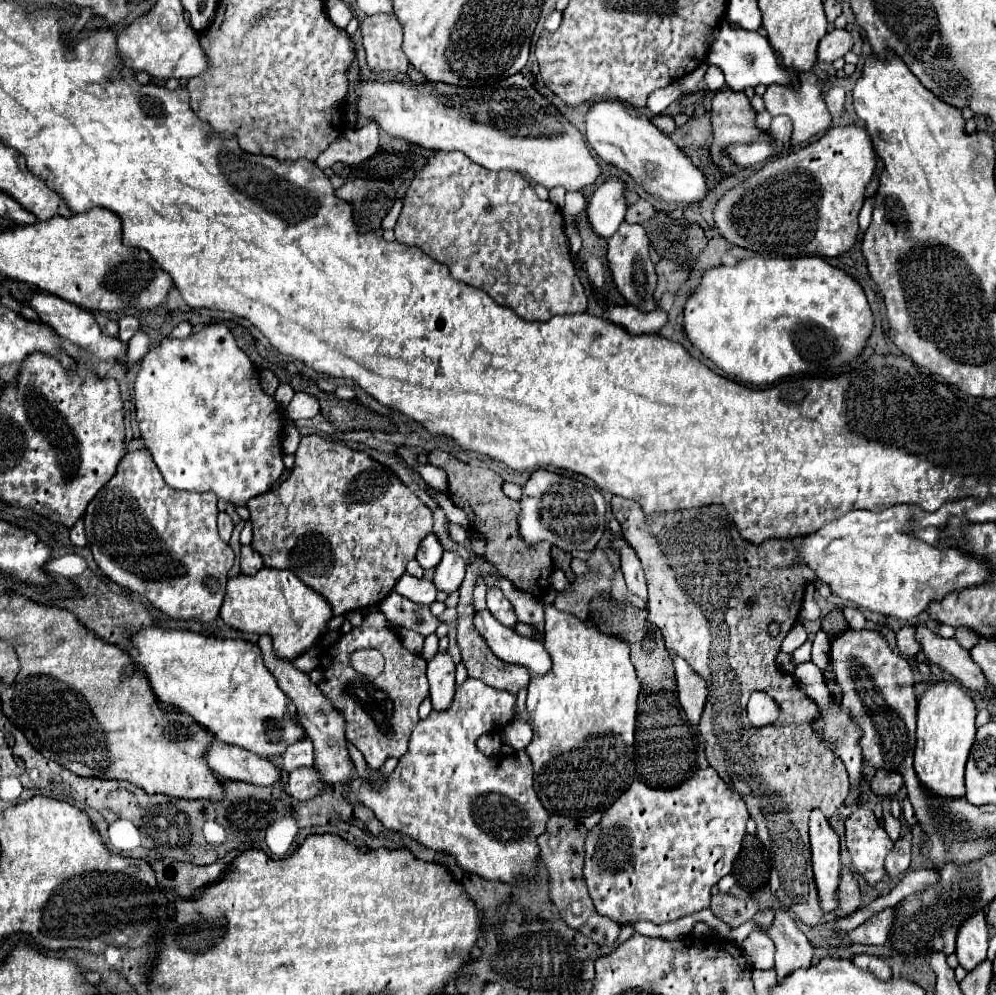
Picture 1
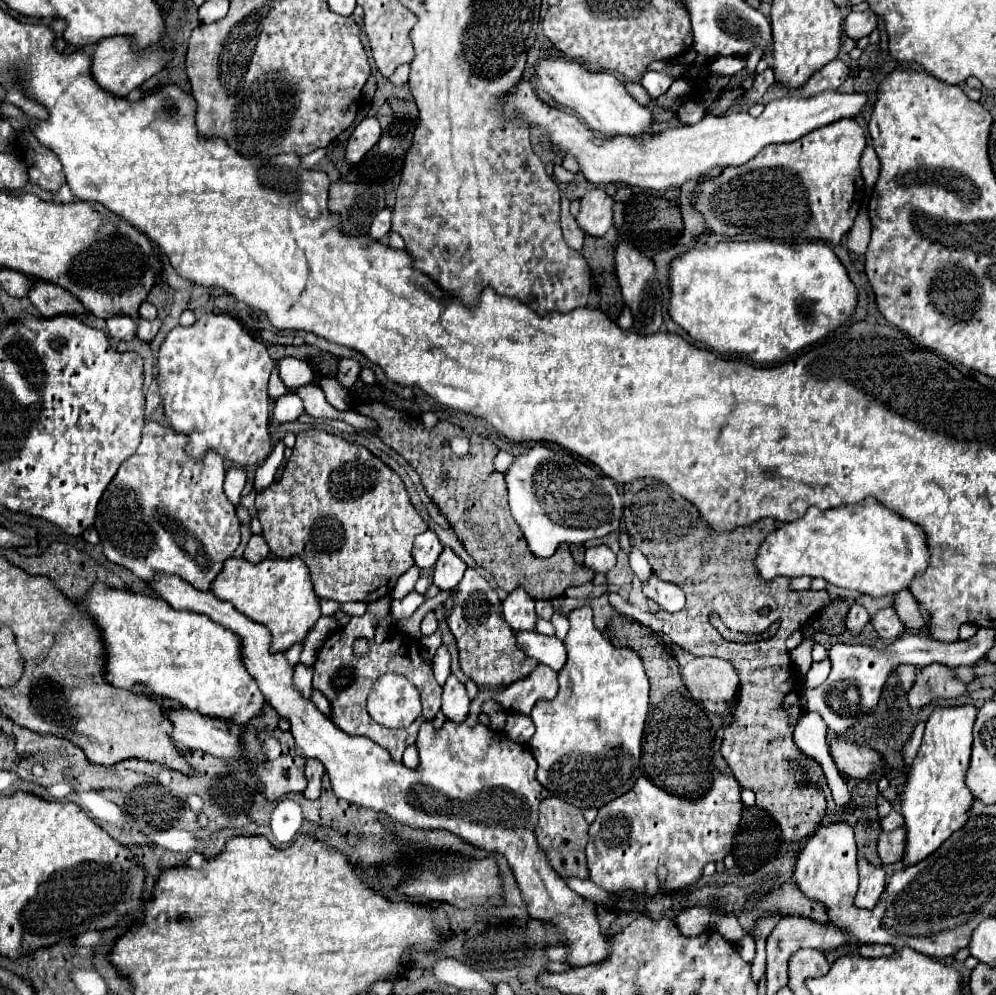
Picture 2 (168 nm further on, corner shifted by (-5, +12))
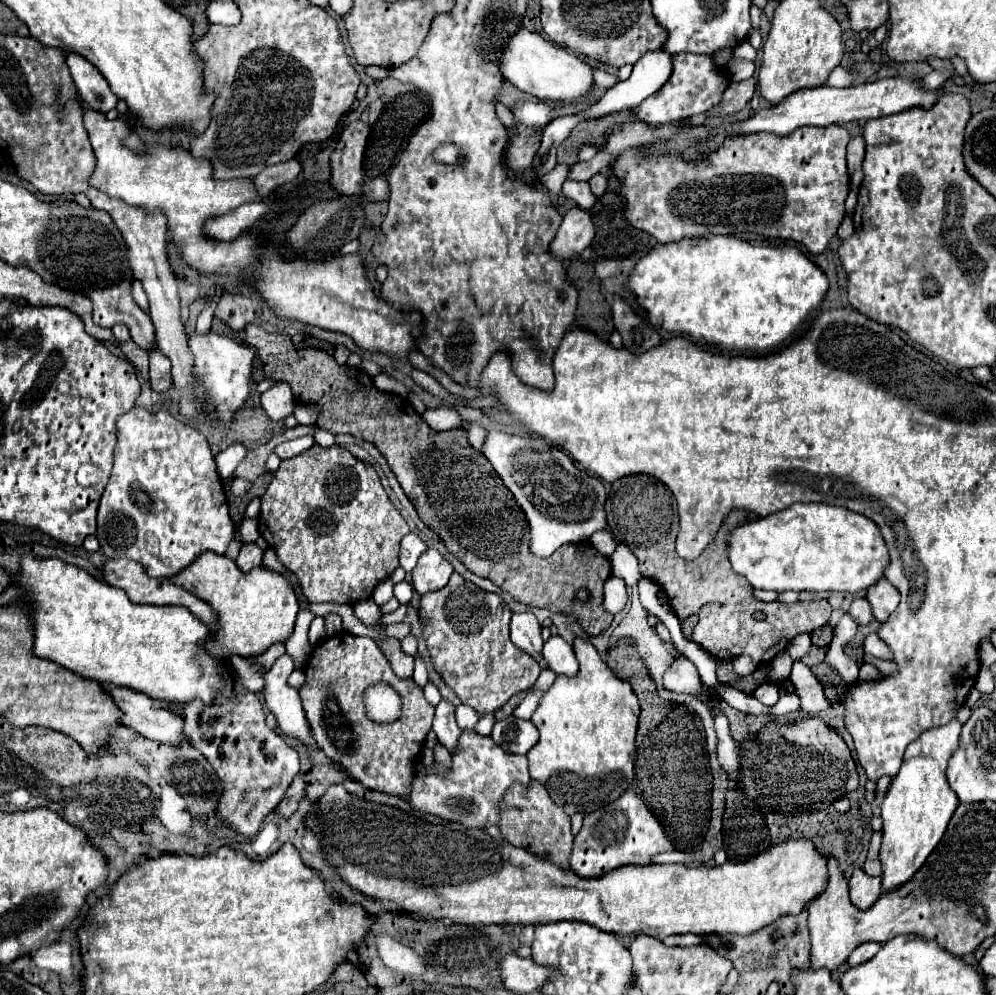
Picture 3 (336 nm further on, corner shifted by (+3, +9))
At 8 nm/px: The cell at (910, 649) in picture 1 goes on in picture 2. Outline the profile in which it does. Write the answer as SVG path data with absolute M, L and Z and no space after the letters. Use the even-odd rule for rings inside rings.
M892 607L882 609L872 619L872 623L874 623L874 629L878 631L878 635L884 637L884 639L898 639L906 633L906 625L900 621L900 617L894 613Z

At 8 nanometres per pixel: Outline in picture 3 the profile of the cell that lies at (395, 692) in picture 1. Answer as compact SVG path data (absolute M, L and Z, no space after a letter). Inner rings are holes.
M348 632L324 638L314 646L304 674L306 682L298 692L316 746L328 760L340 764L348 772L348 778L360 782L364 788L408 796L414 780L414 764L420 758L434 720L434 706L426 702L414 680L400 680L372 638L352 636ZM380 682L392 686L402 700L400 716L392 724L378 724L366 716L364 690Z

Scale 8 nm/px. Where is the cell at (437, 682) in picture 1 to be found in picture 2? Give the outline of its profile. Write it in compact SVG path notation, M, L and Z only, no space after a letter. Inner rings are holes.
M450 673L442 687L442 713L446 715L446 719L460 723L468 715L468 707L470 697L466 693L464 683L460 683L454 673Z

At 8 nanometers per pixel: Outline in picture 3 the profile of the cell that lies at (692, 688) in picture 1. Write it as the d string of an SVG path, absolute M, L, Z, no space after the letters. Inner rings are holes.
M740 656L738 660L734 660L734 670L736 670L736 674L740 674L740 676L748 676L748 674L756 672L758 666L760 666L760 664L756 664L750 656Z

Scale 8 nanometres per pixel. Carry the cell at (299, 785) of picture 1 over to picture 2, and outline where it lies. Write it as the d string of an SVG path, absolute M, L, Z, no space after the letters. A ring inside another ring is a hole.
M262 733L266 749L266 763L256 767L256 775L264 785L268 799L280 799L286 793L302 793L306 789L304 757L280 753L280 745L268 733Z

